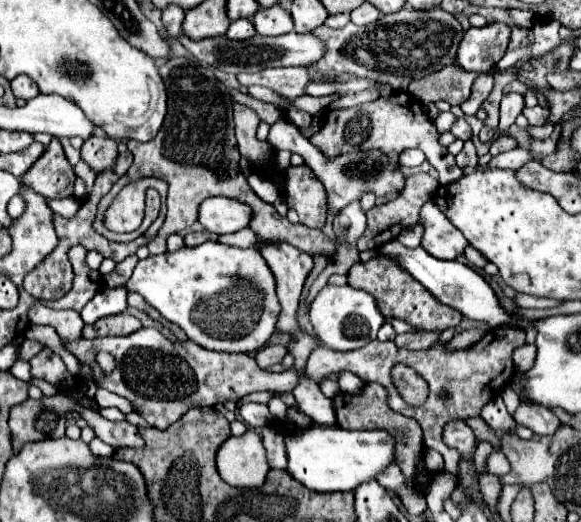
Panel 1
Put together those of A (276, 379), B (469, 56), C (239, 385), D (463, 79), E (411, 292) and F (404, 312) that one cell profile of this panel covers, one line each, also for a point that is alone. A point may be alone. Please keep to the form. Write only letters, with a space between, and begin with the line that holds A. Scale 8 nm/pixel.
A C
B
D
E F

